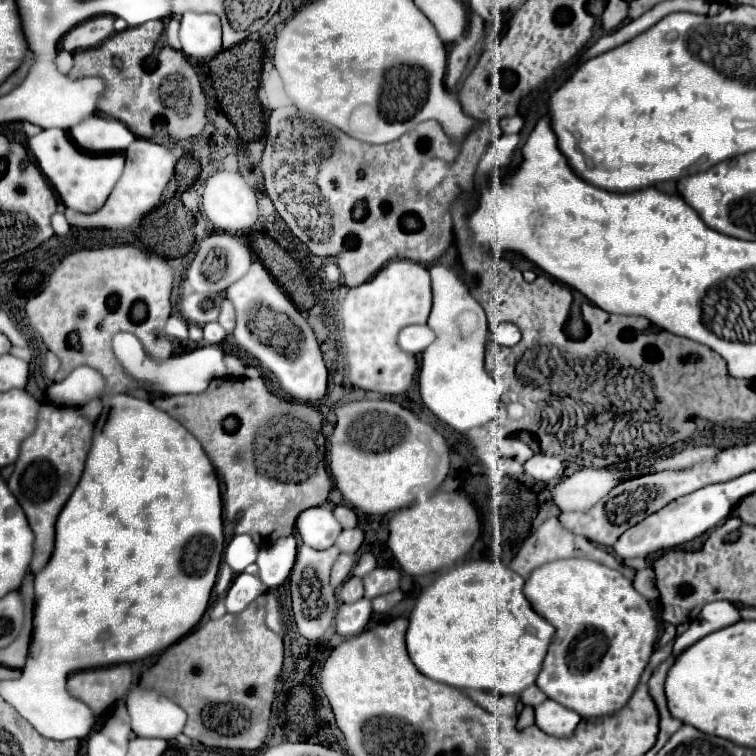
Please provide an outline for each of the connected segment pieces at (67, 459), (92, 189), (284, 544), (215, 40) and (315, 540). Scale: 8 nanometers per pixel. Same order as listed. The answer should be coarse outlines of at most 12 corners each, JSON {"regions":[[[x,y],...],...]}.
{"regions":[[[40,402],[8,488],[36,536],[38,574],[84,472],[94,424]],[[60,128],[28,140],[64,206],[104,206],[124,156],[86,154]],[[278,538],[262,548],[260,580],[278,588],[296,560],[296,538]],[[184,12],[180,44],[206,60],[222,50],[214,14]],[[328,506],[298,516],[306,546],[322,550],[342,532]]]}

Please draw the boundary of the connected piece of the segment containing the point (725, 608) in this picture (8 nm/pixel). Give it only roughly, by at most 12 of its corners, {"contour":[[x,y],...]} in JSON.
{"contour":[[710,602],[676,638],[674,656],[700,638],[736,624],[734,602]]}

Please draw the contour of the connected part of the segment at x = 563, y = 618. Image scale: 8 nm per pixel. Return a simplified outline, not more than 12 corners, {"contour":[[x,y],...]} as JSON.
{"contour":[[588,558],[524,584],[556,628],[536,680],[582,718],[630,700],[658,620]]}

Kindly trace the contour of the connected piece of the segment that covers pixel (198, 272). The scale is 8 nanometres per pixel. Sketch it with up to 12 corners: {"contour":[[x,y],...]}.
{"contour":[[212,234],[186,272],[196,292],[224,292],[246,274],[246,236]]}

